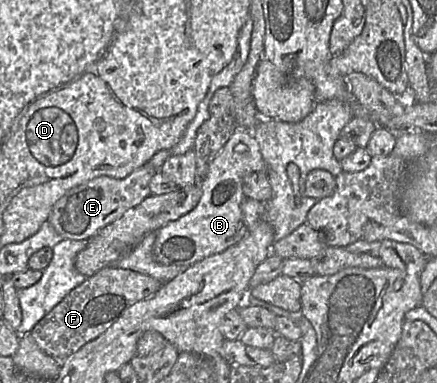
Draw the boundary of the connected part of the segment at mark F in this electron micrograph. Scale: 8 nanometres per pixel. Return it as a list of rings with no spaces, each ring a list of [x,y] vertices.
[[[106,267],[69,292],[30,331],[37,346],[62,366],[88,342],[106,332],[132,305],[155,294],[163,283],[131,270]]]

